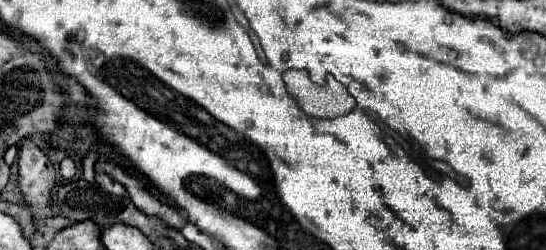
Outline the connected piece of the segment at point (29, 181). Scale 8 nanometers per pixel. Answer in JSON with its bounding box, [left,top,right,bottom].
[19,138,55,232]

